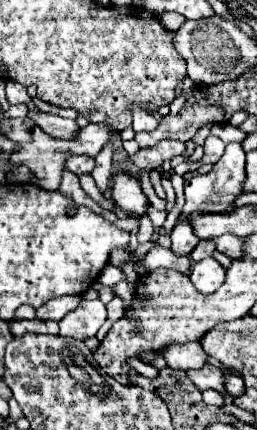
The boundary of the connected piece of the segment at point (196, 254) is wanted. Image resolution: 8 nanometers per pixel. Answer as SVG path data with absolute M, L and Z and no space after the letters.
M199 241L199 245L191 253L191 259L193 259L193 263L197 263L197 261L205 259L207 255L211 255L213 251L215 251L215 243L213 241Z

